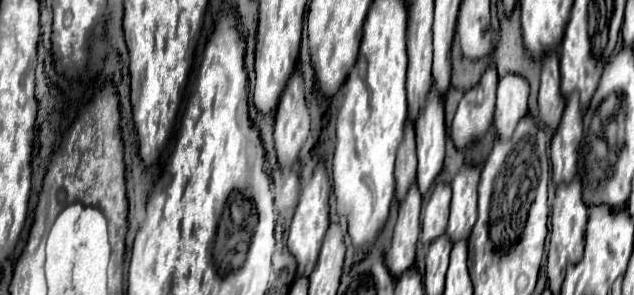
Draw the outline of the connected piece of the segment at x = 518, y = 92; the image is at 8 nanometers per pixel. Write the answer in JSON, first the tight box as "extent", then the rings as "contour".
{"extent":[493,73,529,139],"contour":[[[509,73],[499,79],[493,123],[501,139],[509,139],[519,119],[527,113],[527,97],[529,97],[529,85],[521,75]]]}

